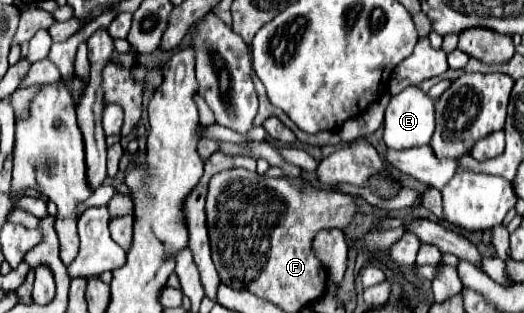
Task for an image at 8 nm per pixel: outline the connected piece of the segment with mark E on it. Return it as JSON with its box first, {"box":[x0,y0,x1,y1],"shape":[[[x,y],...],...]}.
{"box":[383,87,433,149],"shape":[[[407,87],[391,97],[383,125],[383,139],[389,149],[427,145],[429,135],[433,135],[433,127],[433,99],[419,87]]]}

